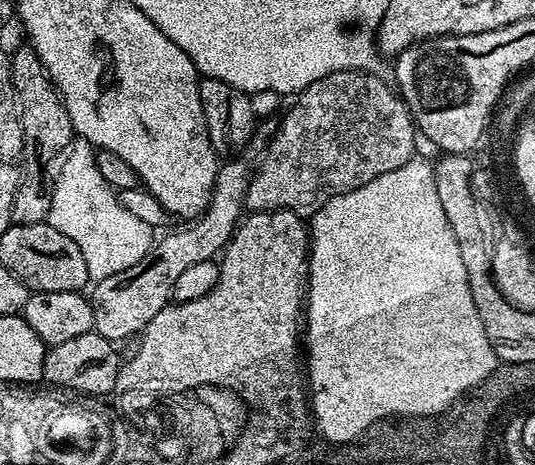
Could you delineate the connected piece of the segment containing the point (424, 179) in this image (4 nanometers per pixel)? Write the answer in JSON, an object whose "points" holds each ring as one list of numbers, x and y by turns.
{"points":[[414,156,411,160,407,160,407,164,402,164,399,168,392,169,391,172,383,172,383,176,375,176,375,180,371,180,351,192,343,192,343,196,335,196,331,200,327,200,327,204,323,204,323,208,319,208,319,212,311,219,309,281,307,283,307,309,303,314,303,334,304,337,305,334,309,337,309,346,307,342,307,382,311,387,311,418,315,426,318,426,317,430,320,434,329,435,329,438,349,438,349,434,357,434,357,430,361,430,361,426,365,426,365,422,373,422,373,418,377,418,377,414,389,414,390,411,437,410,437,407,449,402,449,399,453,398,458,390,469,386,469,383,476,382,492,366,493,358,489,346,486,345,485,336,482,334,481,326,478,325,477,314,474,314,473,304,469,300,469,291,466,289,463,260,459,256,459,244,455,240,455,232,451,232,451,224,447,224,447,212,443,212,443,203,439,201,439,191,435,188,433,167,432,161]]}

